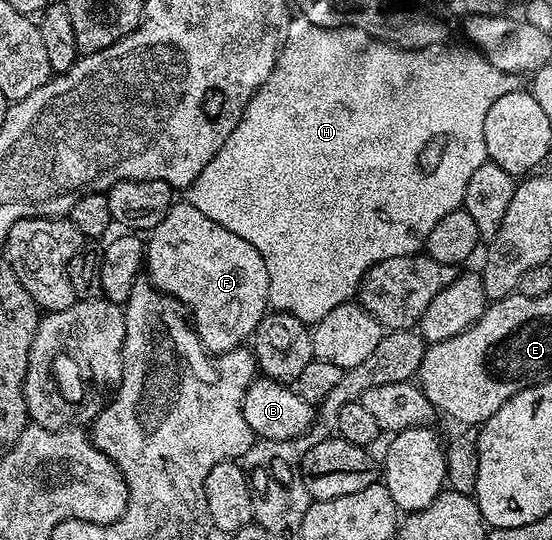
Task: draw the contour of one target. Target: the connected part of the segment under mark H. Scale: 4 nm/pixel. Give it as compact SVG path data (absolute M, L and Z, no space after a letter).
M303 18L289 19L288 33L284 35L280 45L280 53L270 78L266 78L266 82L262 82L262 86L252 95L238 126L234 126L230 138L226 138L226 142L222 142L222 150L218 150L218 154L214 154L214 158L210 158L210 162L206 162L206 170L202 170L202 174L198 174L198 178L194 178L194 182L186 190L187 203L202 210L202 214L206 214L206 218L210 218L210 222L218 222L218 226L226 226L226 230L230 230L230 234L238 234L238 238L246 238L246 242L250 242L250 246L254 246L254 250L258 250L258 254L262 254L262 262L266 262L266 274L270 278L268 302L275 311L285 312L298 318L303 324L315 326L322 318L326 318L326 314L330 314L330 310L334 310L334 306L347 304L357 295L362 278L375 264L386 258L417 255L427 245L430 230L434 230L434 226L438 226L438 222L442 222L442 218L446 218L446 214L457 211L463 205L466 186L470 183L470 174L474 174L474 170L478 170L478 166L482 166L488 160L486 138L484 137L486 114L490 111L490 106L494 106L494 102L498 102L498 98L502 98L502 94L517 91L521 87L522 80L520 76L511 76L498 70L485 56L481 56L475 50L469 50L467 47L464 47L465 49L444 47L402 48L393 46L383 39L377 38L373 33L364 32L360 28L323 28Z

